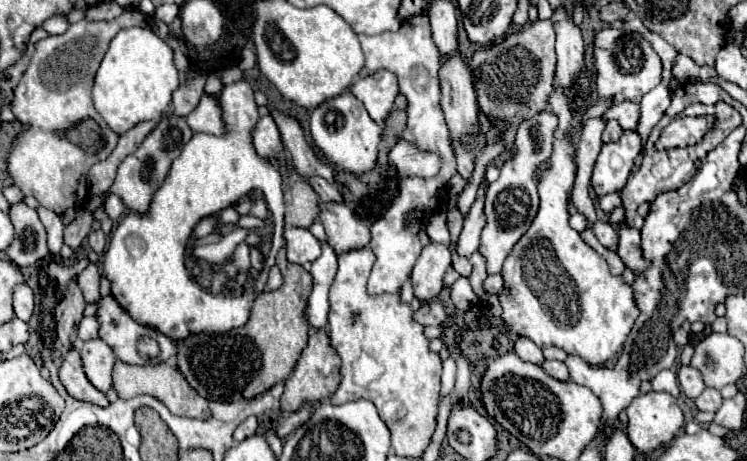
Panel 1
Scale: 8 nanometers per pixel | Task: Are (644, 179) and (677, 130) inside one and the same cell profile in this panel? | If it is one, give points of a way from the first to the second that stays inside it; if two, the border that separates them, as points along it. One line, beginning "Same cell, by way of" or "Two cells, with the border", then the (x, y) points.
Two cells, with the border (673, 118), (673, 121), (667, 127), (664, 127), (662, 134), (659, 136), (656, 142), (656, 149), (666, 152), (675, 148), (698, 146)

